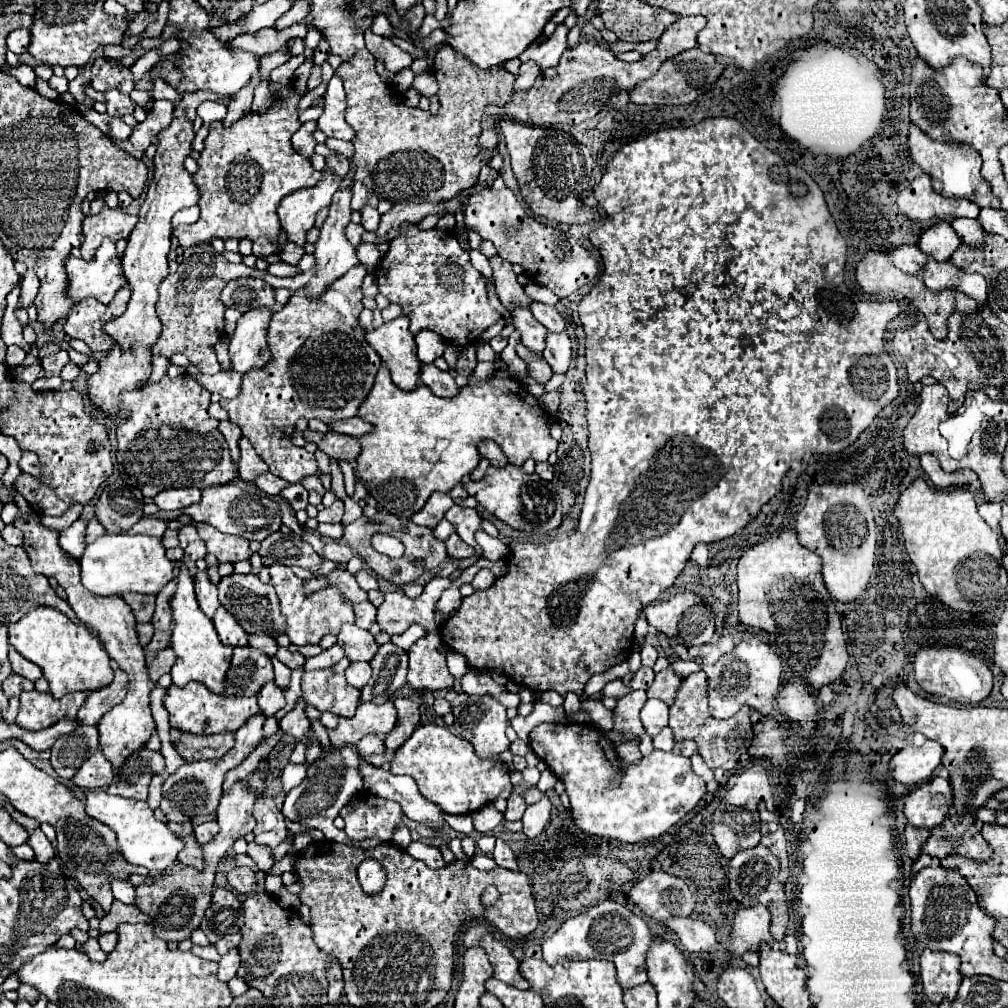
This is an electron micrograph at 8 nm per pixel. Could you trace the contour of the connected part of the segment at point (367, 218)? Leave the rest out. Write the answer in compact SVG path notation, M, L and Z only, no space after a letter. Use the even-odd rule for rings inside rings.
M366 206L366 208L362 210L362 226L364 226L364 230L366 230L366 232L374 232L374 230L378 228L378 224L380 224L380 214L378 214L378 210Z

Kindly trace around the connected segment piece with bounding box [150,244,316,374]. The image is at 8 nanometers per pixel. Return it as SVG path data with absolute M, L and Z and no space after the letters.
M198 244L196 248L188 248L182 252L178 272L168 274L158 288L160 298L156 302L156 314L162 320L162 332L158 336L158 342L150 346L150 352L154 356L160 354L166 358L174 354L184 354L200 372L218 374L224 368L218 364L212 346L224 336L224 304L220 300L220 292L224 290L224 286L232 280L251 276L263 279L274 288L286 288L294 293L306 285L314 275L316 270L312 268L294 277L276 277L268 272L259 271L258 268L248 268L244 262L228 262L224 254L218 254L212 248L212 244Z

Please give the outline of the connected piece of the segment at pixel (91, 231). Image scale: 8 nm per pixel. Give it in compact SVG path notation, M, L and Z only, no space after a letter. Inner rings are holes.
M104 206L94 216L86 216L82 222L82 230L84 230L84 242L80 246L82 258L90 260L94 252L100 248L104 236L112 236L112 240L126 238L130 230L136 226L136 222L138 216L130 216L122 208L108 208L108 206Z

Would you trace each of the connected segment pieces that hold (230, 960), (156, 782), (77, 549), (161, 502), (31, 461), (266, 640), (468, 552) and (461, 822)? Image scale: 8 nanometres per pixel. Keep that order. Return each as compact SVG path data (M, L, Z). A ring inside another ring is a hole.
M234 948L232 952L224 954L222 960L218 962L218 974L216 974L218 980L220 982L228 982L230 978L234 978L238 966L240 966L240 956L238 956L238 950Z
M152 776L152 782L150 782L150 788L148 788L148 806L152 810L158 808L158 802L160 802L160 794L162 794L162 776Z
M76 520L70 528L66 528L60 534L60 548L78 560L86 548L84 540L86 540L86 524L82 520Z
M196 488L164 490L154 498L154 504L160 510L180 510L180 508L186 508L196 502L200 502L200 490L196 490Z
M24 452L24 454L22 454L20 468L22 468L22 472L28 472L28 474L32 474L32 476L40 476L40 462L36 460L34 452Z
M248 634L248 646L256 648L256 650L268 654L268 656L274 656L276 648L278 648L276 640L270 638L268 634Z
M456 532L448 536L446 548L448 548L450 558L470 558L470 556L474 556L474 548L464 544L464 540L460 540L460 536L456 536Z
M444 814L444 820L460 834L470 834L474 830L474 824L472 824L472 816L470 814L464 814L464 816L450 816L450 814Z

